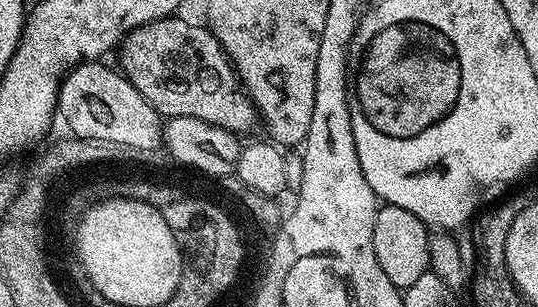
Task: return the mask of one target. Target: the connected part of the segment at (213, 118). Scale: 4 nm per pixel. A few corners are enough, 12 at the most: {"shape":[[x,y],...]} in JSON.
{"shape":[[205,26],[127,32],[121,74],[159,116],[235,133],[259,113]]}

